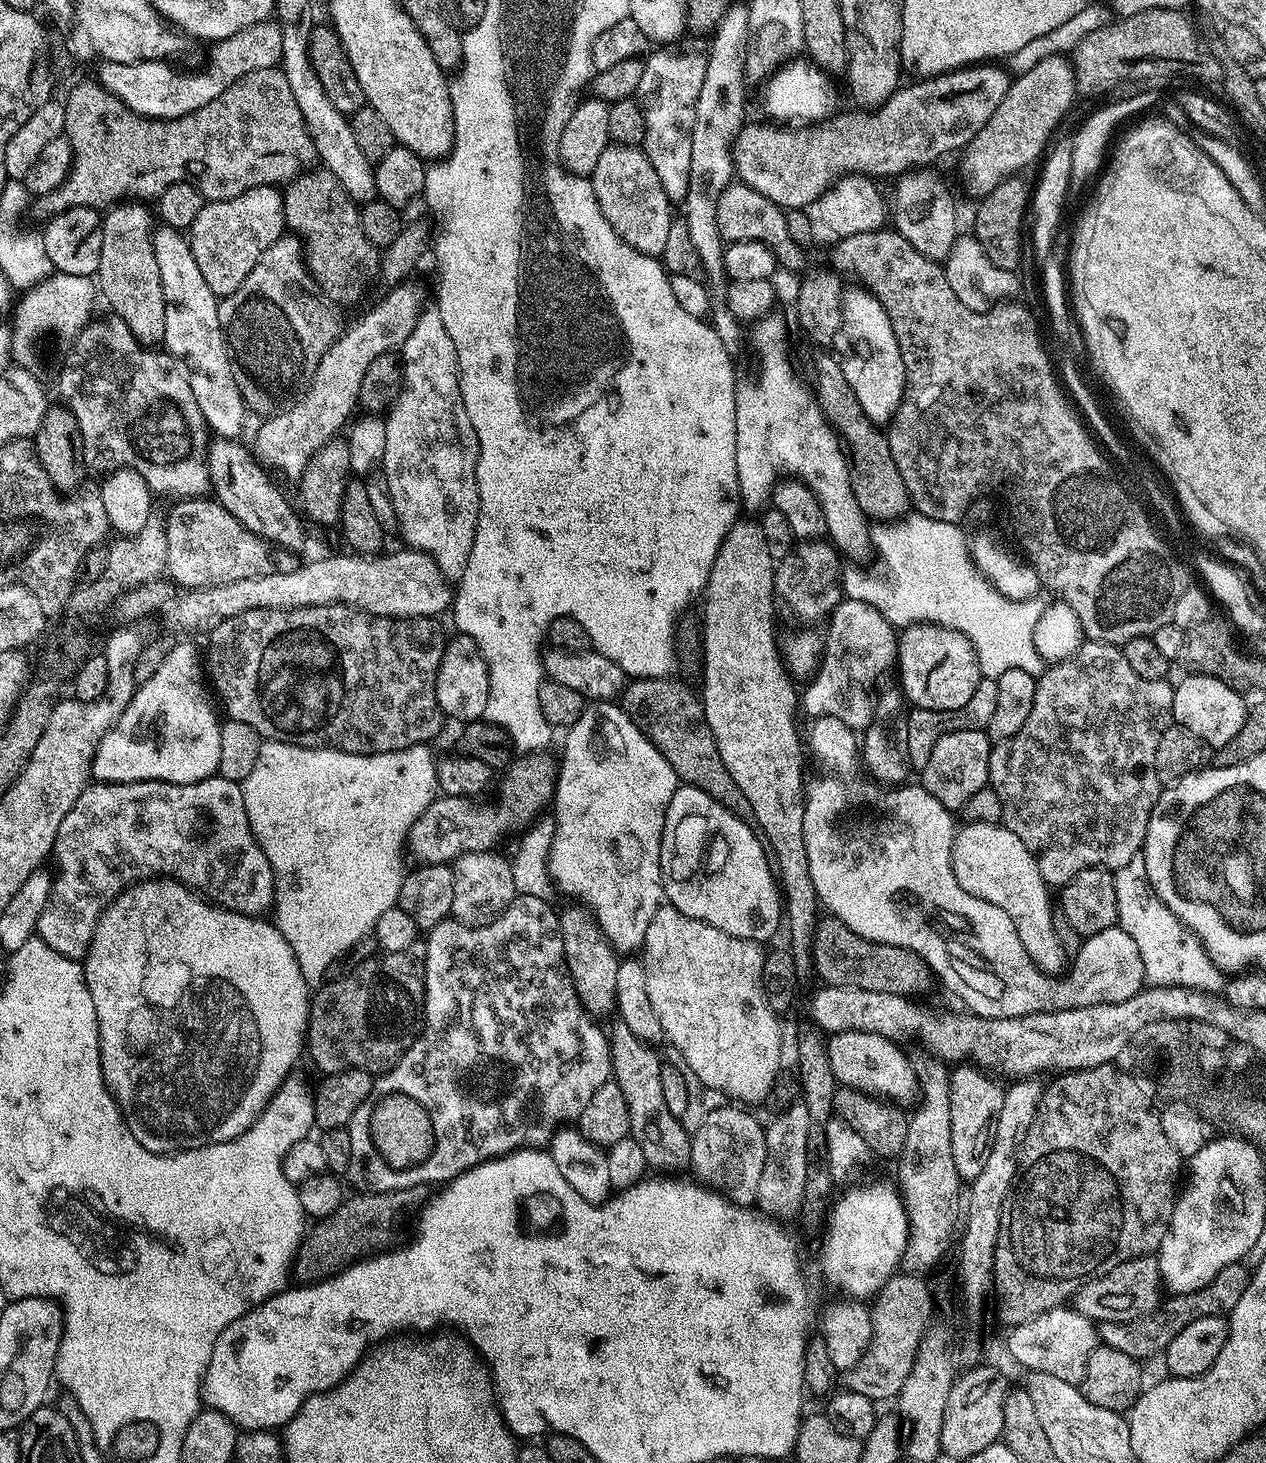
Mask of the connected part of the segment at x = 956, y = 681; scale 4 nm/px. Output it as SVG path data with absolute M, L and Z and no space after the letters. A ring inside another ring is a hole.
M910 624L899 633L896 646L902 696L912 708L953 712L970 698L981 682L980 663L966 634L937 624Z

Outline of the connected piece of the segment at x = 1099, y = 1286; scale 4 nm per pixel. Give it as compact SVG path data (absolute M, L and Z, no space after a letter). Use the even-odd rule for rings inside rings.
M1149 1254L1122 1262L1113 1272L1106 1272L1083 1284L1074 1297L1074 1307L1094 1322L1130 1322L1150 1314L1159 1306L1161 1299L1160 1261L1155 1255Z

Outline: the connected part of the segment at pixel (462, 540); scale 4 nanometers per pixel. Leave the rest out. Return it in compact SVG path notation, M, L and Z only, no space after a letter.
M428 306L420 312L402 346L400 397L388 409L384 425L386 454L382 475L386 478L386 486L390 486L390 498L398 513L399 535L404 536L403 543L407 547L435 557L445 576L459 578L466 570L478 526L478 434L474 434L474 426L470 426L470 418L462 402L454 342L450 342L450 334L446 334L446 326L442 326L442 314L435 307Z

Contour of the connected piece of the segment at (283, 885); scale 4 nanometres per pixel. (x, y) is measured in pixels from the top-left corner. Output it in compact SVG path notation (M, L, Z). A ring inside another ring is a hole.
M264 740L262 746L259 764L254 766L254 770L250 770L250 774L242 782L246 814L250 818L250 828L254 838L262 846L276 879L274 923L286 938L286 942L290 942L290 950L294 950L294 958L298 958L298 966L302 970L304 981L310 986L320 986L325 983L327 967L347 957L359 940L373 935L382 914L386 914L386 910L397 907L400 887L405 877L404 864L400 861L400 848L402 852L408 838L408 831L412 829L414 822L428 809L433 800L437 799L436 765L438 760L437 757L432 757L431 747L428 744L415 744L406 750L373 756L339 752L337 748L304 748L301 744L287 744L281 740Z

